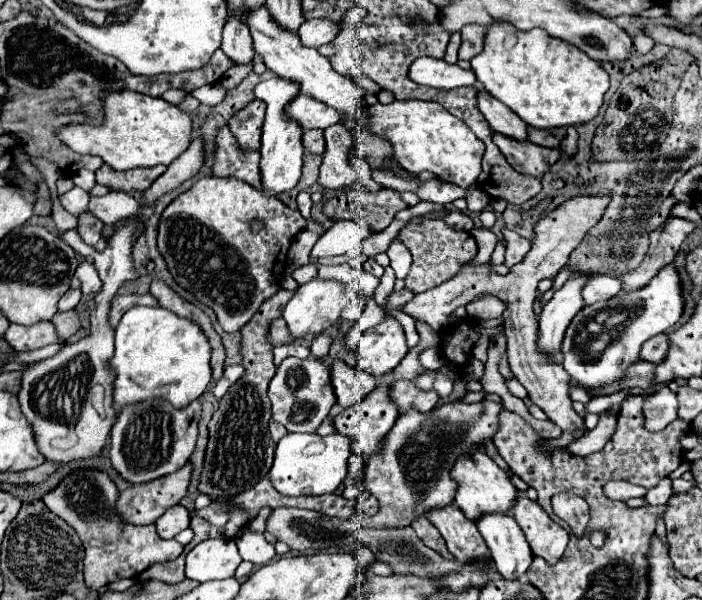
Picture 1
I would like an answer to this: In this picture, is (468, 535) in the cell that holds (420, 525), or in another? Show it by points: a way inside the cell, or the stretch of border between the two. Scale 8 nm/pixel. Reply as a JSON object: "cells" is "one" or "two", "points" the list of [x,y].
{"cells":"two","points":[[425,515],[440,531],[448,545],[448,550],[455,556],[455,560]]}

